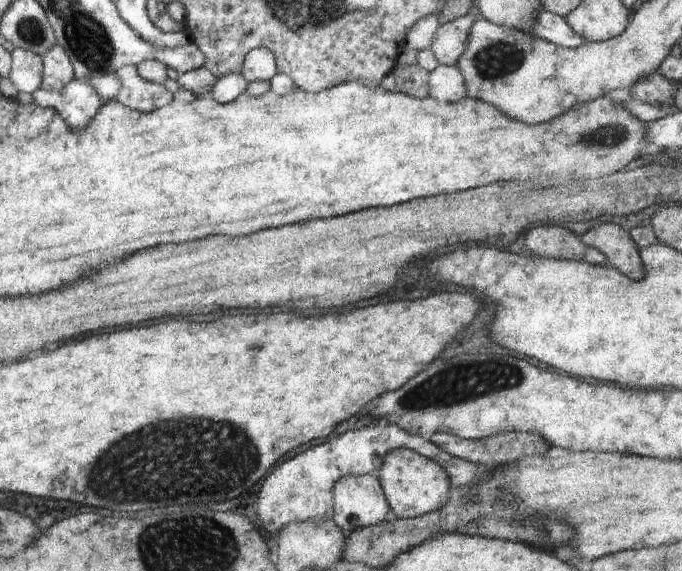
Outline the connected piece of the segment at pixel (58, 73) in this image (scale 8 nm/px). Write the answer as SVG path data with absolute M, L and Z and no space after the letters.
M58 43L54 44L43 56L43 76L40 89L62 90L68 82L74 80L74 77L68 54Z

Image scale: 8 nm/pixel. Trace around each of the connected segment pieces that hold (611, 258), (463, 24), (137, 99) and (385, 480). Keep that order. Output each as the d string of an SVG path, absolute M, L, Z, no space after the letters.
M602 223L589 229L579 239L606 256L609 266L619 270L632 280L644 278L646 268L642 266L637 244L626 229L614 223Z
M474 10L471 14L438 27L434 42L429 49L440 65L457 66L460 56L466 50L466 42L468 42L472 25L482 18L480 12Z
M124 65L115 72L116 78L122 84L116 101L126 108L146 114L164 108L174 100L173 94L164 84L146 82L140 78L136 65Z
M390 450L382 458L382 466L376 476L379 478L389 508L398 519L426 516L448 504L451 484L446 471L435 460L428 460L412 450Z

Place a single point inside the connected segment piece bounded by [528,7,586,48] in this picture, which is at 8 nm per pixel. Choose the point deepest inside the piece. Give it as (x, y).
(551, 27)

